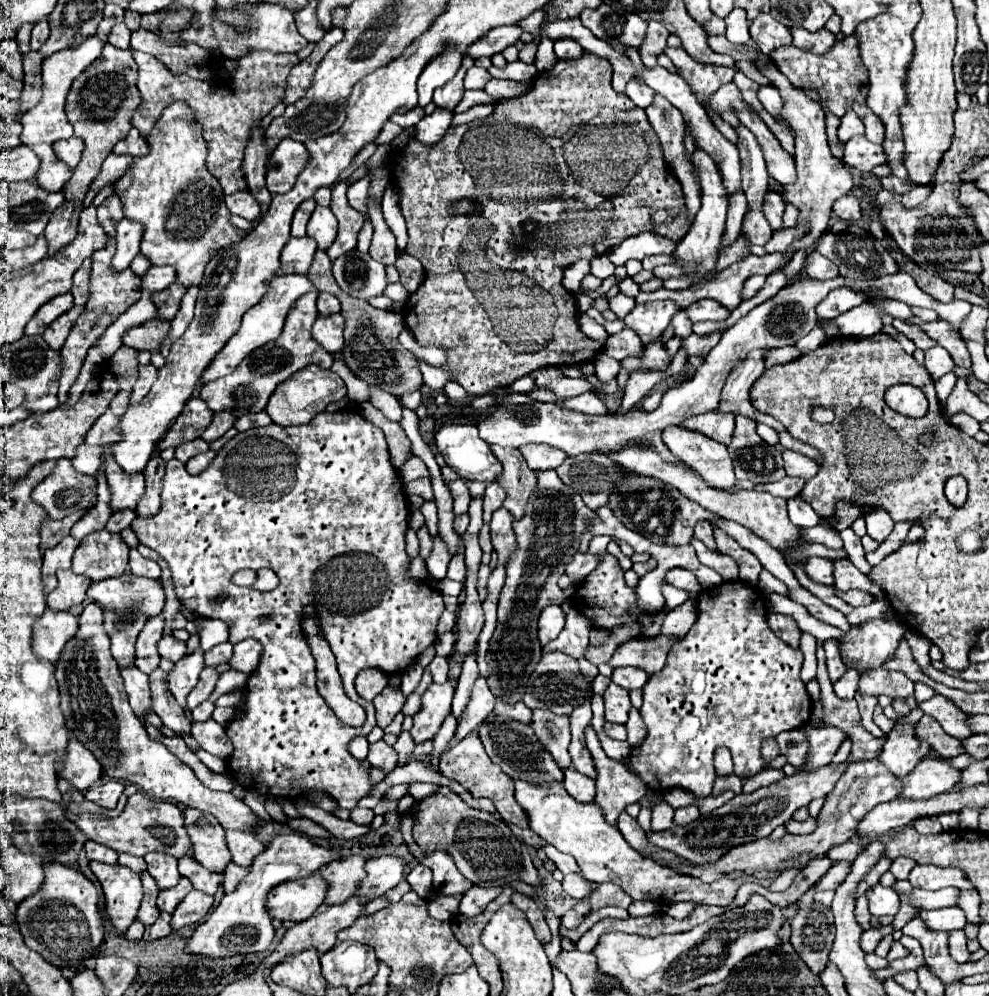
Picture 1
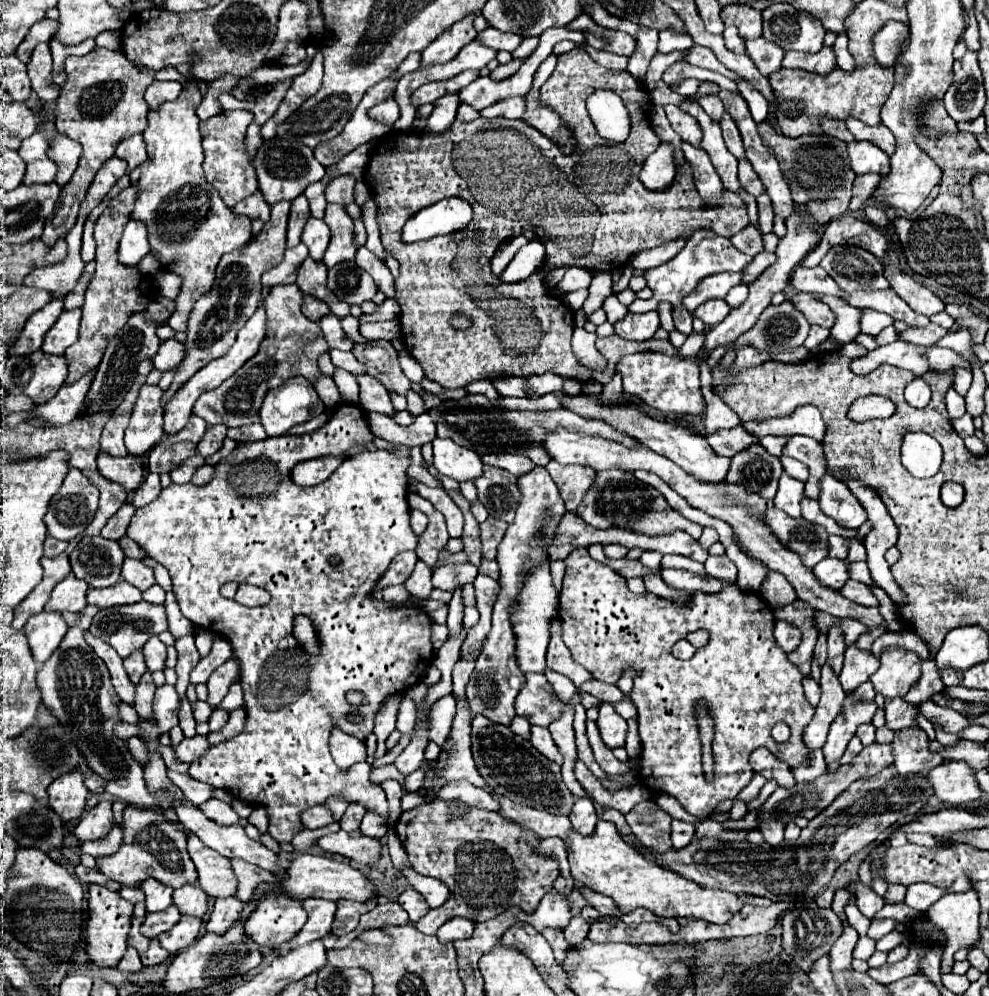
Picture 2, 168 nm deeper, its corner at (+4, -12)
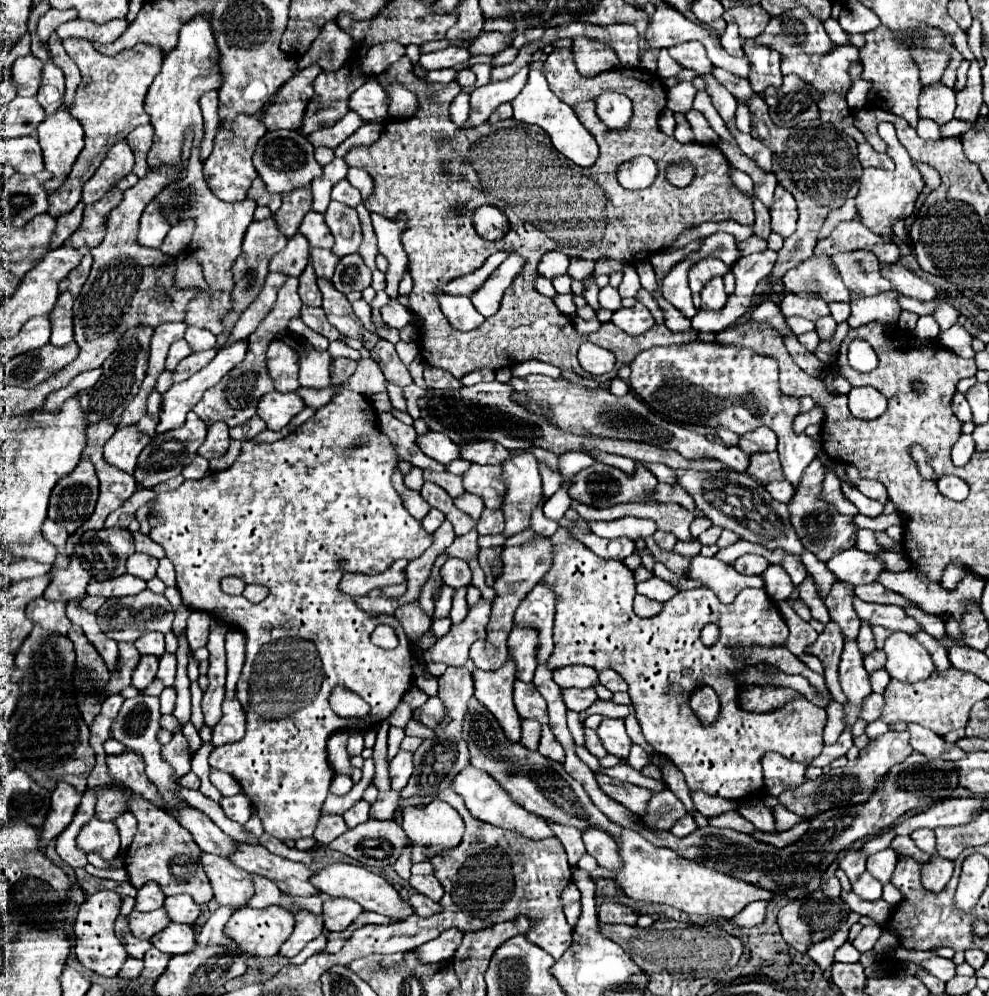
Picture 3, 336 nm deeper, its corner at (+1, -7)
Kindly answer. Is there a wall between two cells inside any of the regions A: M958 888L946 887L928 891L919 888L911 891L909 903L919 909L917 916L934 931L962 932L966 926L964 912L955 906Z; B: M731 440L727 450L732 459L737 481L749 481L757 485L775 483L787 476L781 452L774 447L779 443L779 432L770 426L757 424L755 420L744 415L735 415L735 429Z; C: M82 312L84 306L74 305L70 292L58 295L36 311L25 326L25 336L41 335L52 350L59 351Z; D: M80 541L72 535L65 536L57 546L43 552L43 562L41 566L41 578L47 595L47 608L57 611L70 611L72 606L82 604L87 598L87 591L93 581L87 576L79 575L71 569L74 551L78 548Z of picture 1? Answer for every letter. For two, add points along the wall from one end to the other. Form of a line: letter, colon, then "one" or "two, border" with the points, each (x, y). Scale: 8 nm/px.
A: two, border (954, 905), (936, 908), (919, 910)
B: two, border (757, 424), (757, 434), (773, 447)
C: two, border (73, 304), (68, 310), (56, 317), (43, 330), (41, 335)
D: two, border (70, 569), (59, 568), (55, 572), (56, 585), (46, 594)

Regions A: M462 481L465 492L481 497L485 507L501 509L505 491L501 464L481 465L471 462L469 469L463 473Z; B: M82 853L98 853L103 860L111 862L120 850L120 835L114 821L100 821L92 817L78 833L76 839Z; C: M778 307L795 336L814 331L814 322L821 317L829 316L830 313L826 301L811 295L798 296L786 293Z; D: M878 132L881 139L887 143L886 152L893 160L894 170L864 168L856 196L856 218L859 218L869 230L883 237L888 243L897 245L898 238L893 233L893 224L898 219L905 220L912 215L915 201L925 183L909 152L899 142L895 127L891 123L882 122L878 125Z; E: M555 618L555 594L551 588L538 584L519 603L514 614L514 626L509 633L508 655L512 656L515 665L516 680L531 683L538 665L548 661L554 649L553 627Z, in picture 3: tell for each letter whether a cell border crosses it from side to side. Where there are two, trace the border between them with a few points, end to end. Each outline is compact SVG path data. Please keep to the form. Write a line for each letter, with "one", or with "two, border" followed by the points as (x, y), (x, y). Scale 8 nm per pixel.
A: one
B: one
C: two, border (785, 317), (796, 315), (813, 322)
D: one
E: two, border (514, 626), (531, 627), (538, 634), (536, 653), (538, 664)

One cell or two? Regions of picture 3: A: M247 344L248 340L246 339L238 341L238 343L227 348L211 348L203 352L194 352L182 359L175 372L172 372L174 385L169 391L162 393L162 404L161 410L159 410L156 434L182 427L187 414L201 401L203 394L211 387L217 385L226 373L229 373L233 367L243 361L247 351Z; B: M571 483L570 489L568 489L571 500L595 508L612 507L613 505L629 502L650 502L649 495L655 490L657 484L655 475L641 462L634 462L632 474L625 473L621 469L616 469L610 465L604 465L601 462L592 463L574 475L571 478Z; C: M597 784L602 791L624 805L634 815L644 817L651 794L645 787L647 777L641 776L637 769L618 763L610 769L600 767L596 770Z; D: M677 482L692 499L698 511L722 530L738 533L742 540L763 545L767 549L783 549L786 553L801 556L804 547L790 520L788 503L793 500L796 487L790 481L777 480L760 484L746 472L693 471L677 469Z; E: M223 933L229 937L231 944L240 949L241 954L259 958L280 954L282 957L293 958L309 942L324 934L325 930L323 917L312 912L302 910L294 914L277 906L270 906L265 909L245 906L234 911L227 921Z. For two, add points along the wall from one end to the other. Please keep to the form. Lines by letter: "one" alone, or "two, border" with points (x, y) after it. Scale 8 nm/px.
A: two, border (218, 348), (210, 361), (186, 379), (174, 383)
B: one
C: two, border (596, 774), (604, 773), (620, 781), (631, 782), (642, 787)
D: two, border (762, 484), (771, 496), (787, 504)
E: two, border (295, 914), (292, 931), (280, 945), (279, 953)

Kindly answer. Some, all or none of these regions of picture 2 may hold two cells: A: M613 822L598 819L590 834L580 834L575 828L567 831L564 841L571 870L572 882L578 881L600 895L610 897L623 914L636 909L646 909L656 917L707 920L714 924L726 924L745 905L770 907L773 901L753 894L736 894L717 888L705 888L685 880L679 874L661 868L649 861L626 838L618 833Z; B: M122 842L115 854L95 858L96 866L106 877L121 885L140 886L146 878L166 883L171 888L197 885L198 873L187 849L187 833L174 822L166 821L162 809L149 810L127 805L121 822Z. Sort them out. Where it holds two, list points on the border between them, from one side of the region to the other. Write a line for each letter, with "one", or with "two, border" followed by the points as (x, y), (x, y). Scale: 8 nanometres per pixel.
A: one
B: one

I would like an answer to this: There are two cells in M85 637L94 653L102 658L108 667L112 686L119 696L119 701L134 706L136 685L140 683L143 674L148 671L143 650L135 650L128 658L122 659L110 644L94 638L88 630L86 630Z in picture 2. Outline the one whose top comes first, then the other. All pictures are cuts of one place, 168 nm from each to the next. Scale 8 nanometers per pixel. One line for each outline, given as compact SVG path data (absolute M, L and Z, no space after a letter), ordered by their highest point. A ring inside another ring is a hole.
M86 630L86 641L94 650L94 653L102 658L102 661L108 667L112 686L115 688L115 693L119 696L119 701L122 701L130 706L134 706L136 697L136 685L131 682L128 673L123 664L123 659L118 656L116 650L98 638L94 638L92 634Z
M141 649L135 650L135 652L132 652L128 658L123 659L123 664L131 682L135 685L140 683L143 674L148 671L145 655Z

